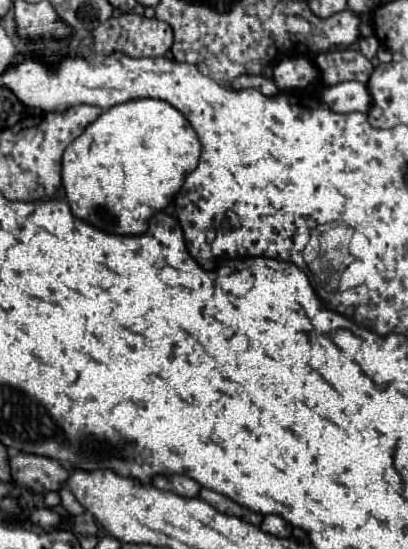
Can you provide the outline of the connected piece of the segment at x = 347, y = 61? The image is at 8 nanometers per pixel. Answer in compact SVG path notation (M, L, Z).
M340 48L340 50L330 50L330 52L320 52L314 58L322 84L334 86L346 80L358 80L358 82L368 82L374 66L372 62L362 56L358 50L352 48Z

